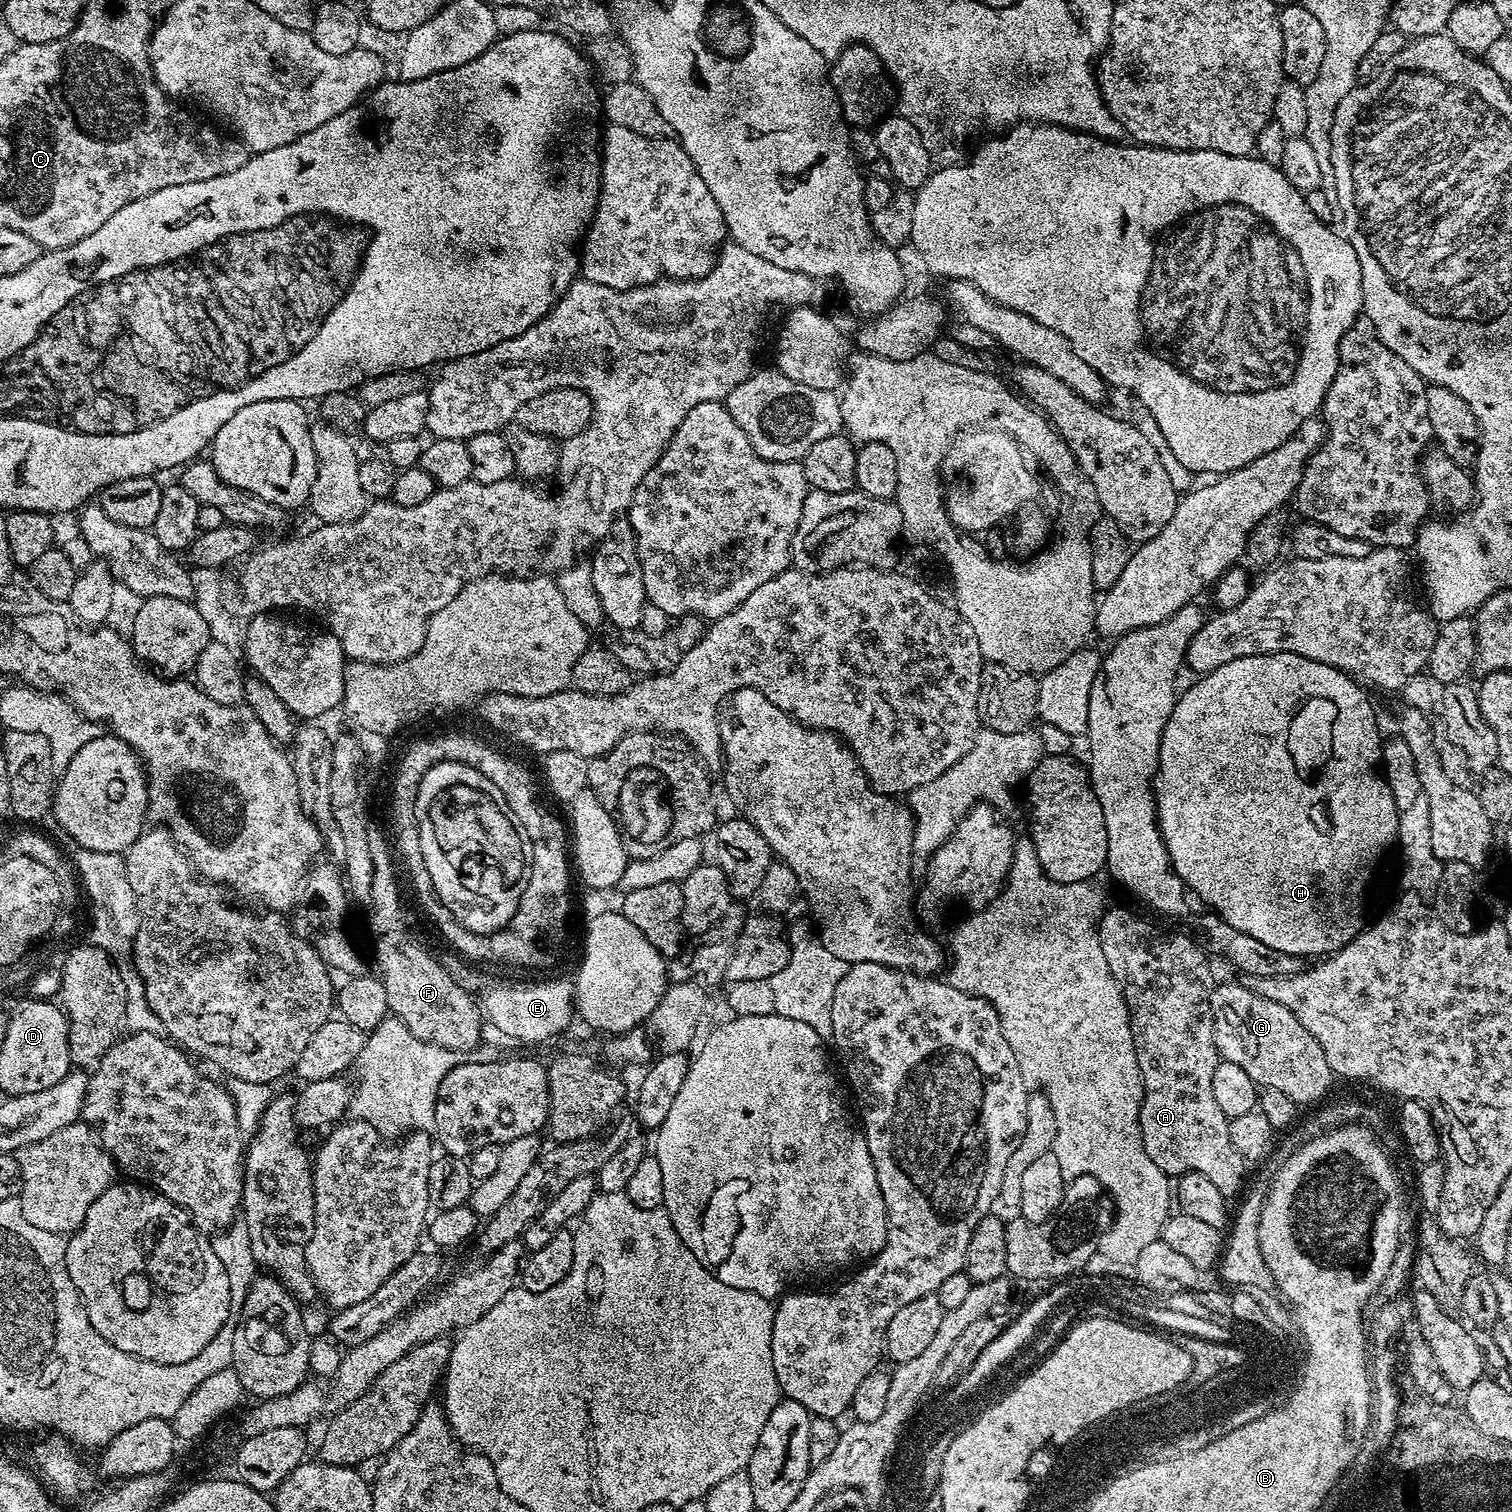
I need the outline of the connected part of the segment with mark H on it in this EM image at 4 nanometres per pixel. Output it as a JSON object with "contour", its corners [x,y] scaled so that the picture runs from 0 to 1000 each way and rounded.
{"contour":[[[855,431],[816,435],[816,438],[811,438],[811,440],[806,440],[806,443],[797,444],[792,450],[794,450],[787,453],[784,458],[782,456],[778,461],[776,470],[769,483],[763,517],[765,543],[775,575],[779,581],[782,581],[784,588],[791,589],[802,600],[800,601],[816,612],[816,615],[821,615],[821,618],[827,618],[827,620],[832,620],[832,623],[843,628],[851,628],[851,631],[856,632],[875,634],[884,630],[900,616],[899,593],[904,591],[907,576],[915,567],[915,563],[923,558],[923,547],[926,543],[923,531],[914,513],[914,486],[910,479],[910,471],[901,458],[903,456],[887,442]]]}

